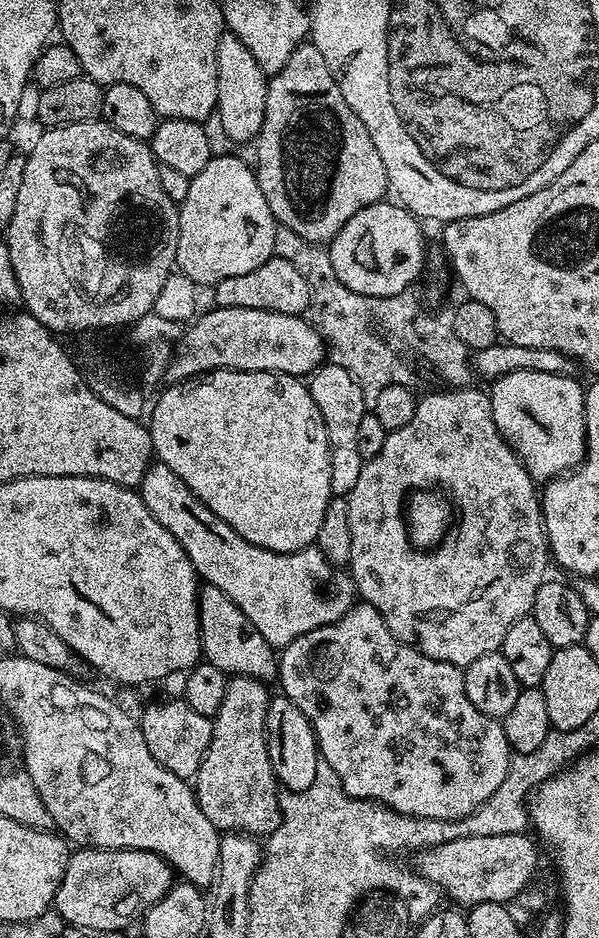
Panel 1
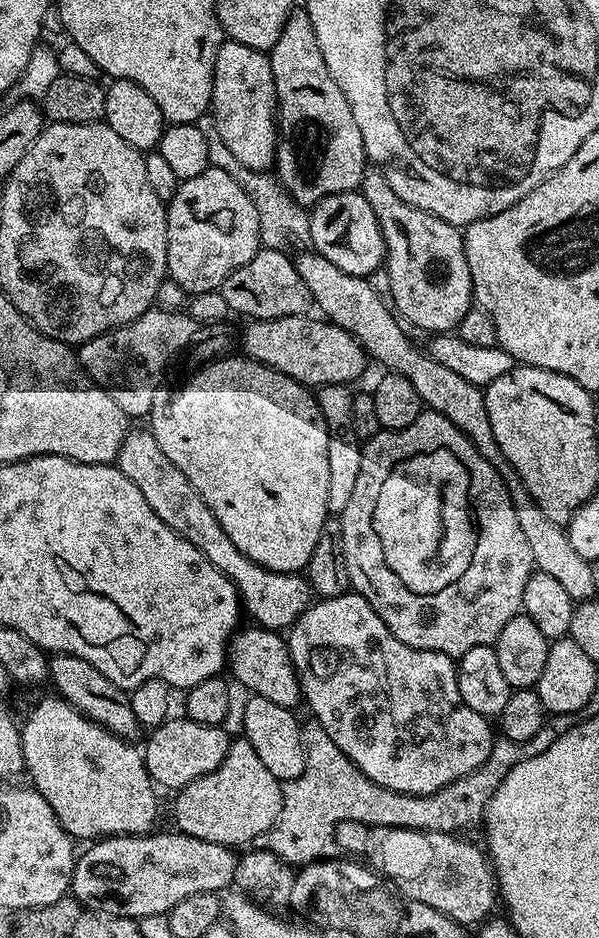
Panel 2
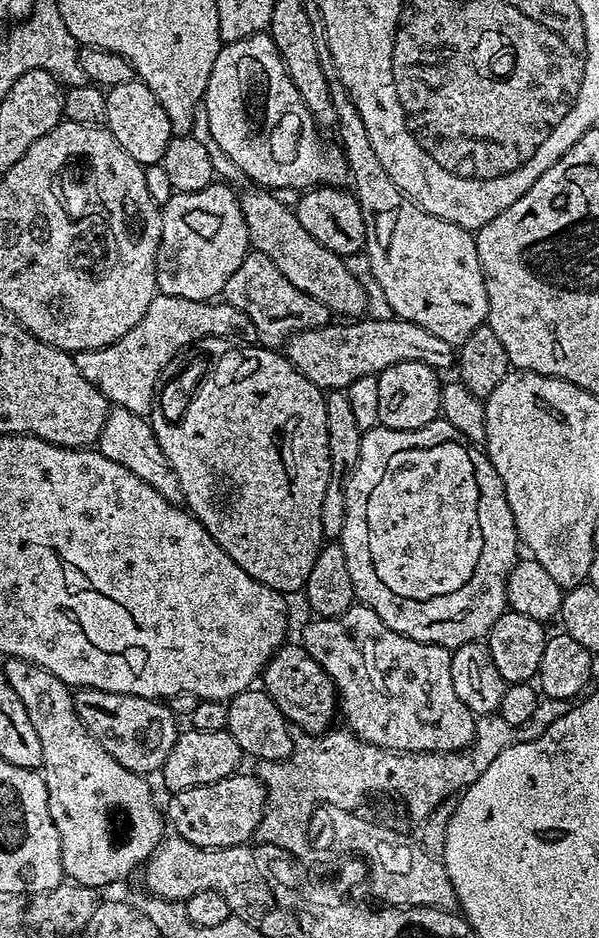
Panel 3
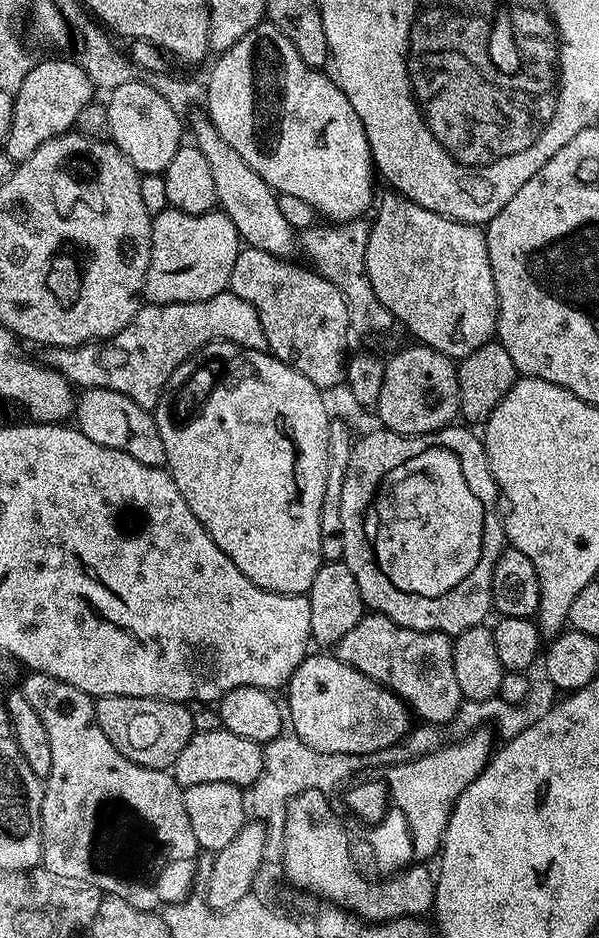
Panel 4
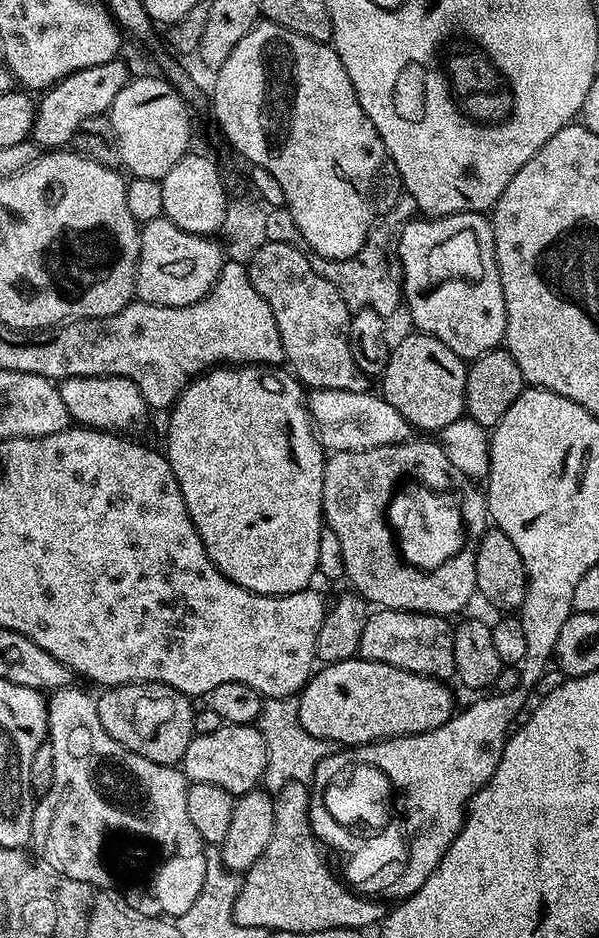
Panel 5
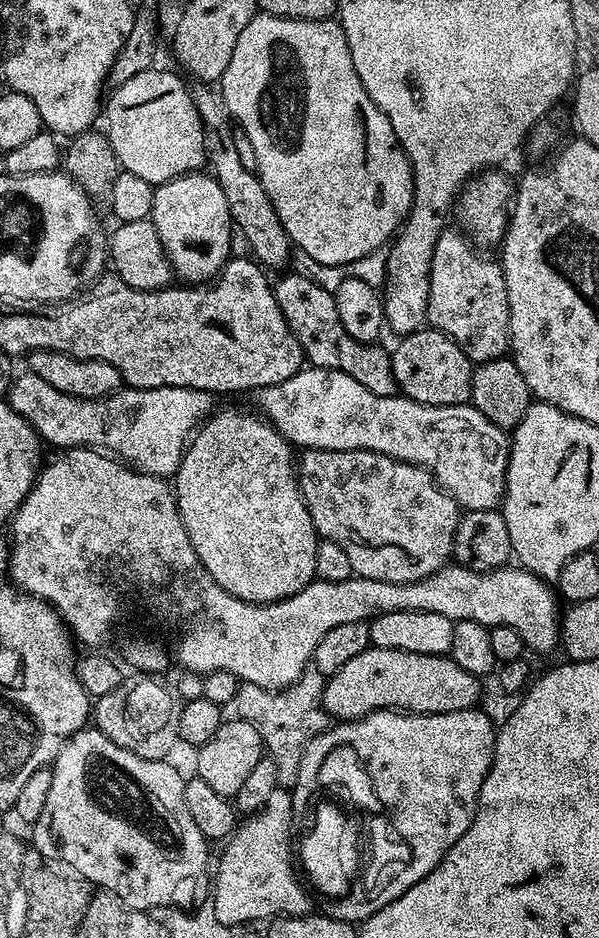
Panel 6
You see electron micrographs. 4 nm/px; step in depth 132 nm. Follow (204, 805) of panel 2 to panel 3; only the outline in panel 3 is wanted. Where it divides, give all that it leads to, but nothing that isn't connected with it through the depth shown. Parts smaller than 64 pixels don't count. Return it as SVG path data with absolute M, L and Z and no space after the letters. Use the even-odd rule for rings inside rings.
M255 775L228 776L213 784L171 793L166 820L175 835L199 848L247 845L264 813L264 797L264 784Z

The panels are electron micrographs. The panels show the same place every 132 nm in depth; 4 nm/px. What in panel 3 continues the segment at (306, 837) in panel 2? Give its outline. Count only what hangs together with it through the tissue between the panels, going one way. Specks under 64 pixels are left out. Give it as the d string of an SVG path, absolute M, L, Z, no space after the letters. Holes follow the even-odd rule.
M558 698L541 699L540 705L534 710L534 715L522 726L515 728L506 722L498 714L489 714L479 717L476 722L476 738L464 749L463 752L391 752L388 748L367 744L359 740L347 730L329 730L323 734L304 734L295 741L292 754L286 760L262 760L255 765L255 775L264 784L264 813L256 827L254 837L255 843L273 843L276 847L283 849L297 850L304 847L304 838L310 834L308 823L312 820L312 811L316 804L329 804L327 807L332 810L360 810L360 807L367 802L371 796L393 796L396 800L404 803L404 808L416 820L424 820L447 796L455 797L471 787L473 782L485 772L512 744L518 742L530 742L550 726L566 710L565 701Z

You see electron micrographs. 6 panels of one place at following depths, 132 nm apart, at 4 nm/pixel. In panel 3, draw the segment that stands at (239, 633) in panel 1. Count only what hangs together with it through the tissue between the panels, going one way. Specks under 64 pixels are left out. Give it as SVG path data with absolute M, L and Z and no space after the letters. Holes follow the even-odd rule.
M285 642L270 658L262 673L262 688L288 719L304 734L323 734L333 727L332 719L338 716L338 697L332 679L310 658L299 643Z

